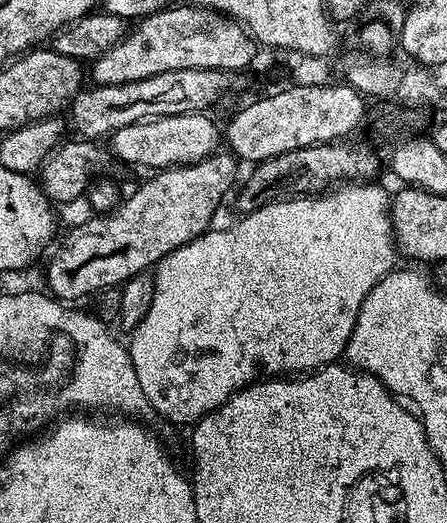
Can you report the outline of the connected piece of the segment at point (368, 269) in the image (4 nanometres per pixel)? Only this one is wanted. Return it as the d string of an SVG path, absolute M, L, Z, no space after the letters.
M372 181L341 184L332 192L294 196L280 202L272 202L255 212L238 217L238 222L226 230L209 229L207 233L191 240L191 244L175 248L175 252L171 252L157 263L151 308L136 330L132 331L130 338L133 339L128 339L127 349L135 364L135 376L139 376L139 388L143 388L143 396L147 396L154 411L157 409L169 421L166 423L196 424L204 414L217 410L231 395L238 394L252 382L270 376L300 376L306 372L320 370L323 366L332 366L344 355L351 340L351 332L355 328L355 320L359 316L359 308L363 300L367 300L367 292L371 292L371 288L375 288L379 279L394 269L396 262L393 261L399 258L393 237L390 191L373 185L377 184Z

